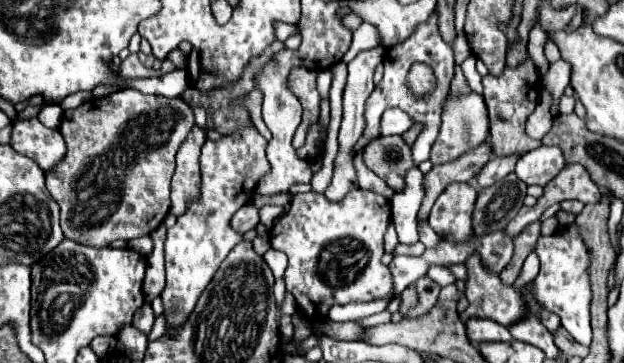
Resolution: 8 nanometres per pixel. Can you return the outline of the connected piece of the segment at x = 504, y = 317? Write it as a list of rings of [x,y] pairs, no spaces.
[[[478,258],[466,260],[466,268],[468,268],[466,298],[468,298],[470,306],[462,312],[462,320],[478,316],[478,318],[490,318],[490,320],[494,320],[494,322],[510,328],[512,324],[518,324],[520,320],[524,320],[528,316],[528,308],[526,308],[526,302],[524,302],[522,294],[518,290],[514,290],[512,286],[502,284],[498,274],[486,272],[486,268],[482,268],[482,262]]]

